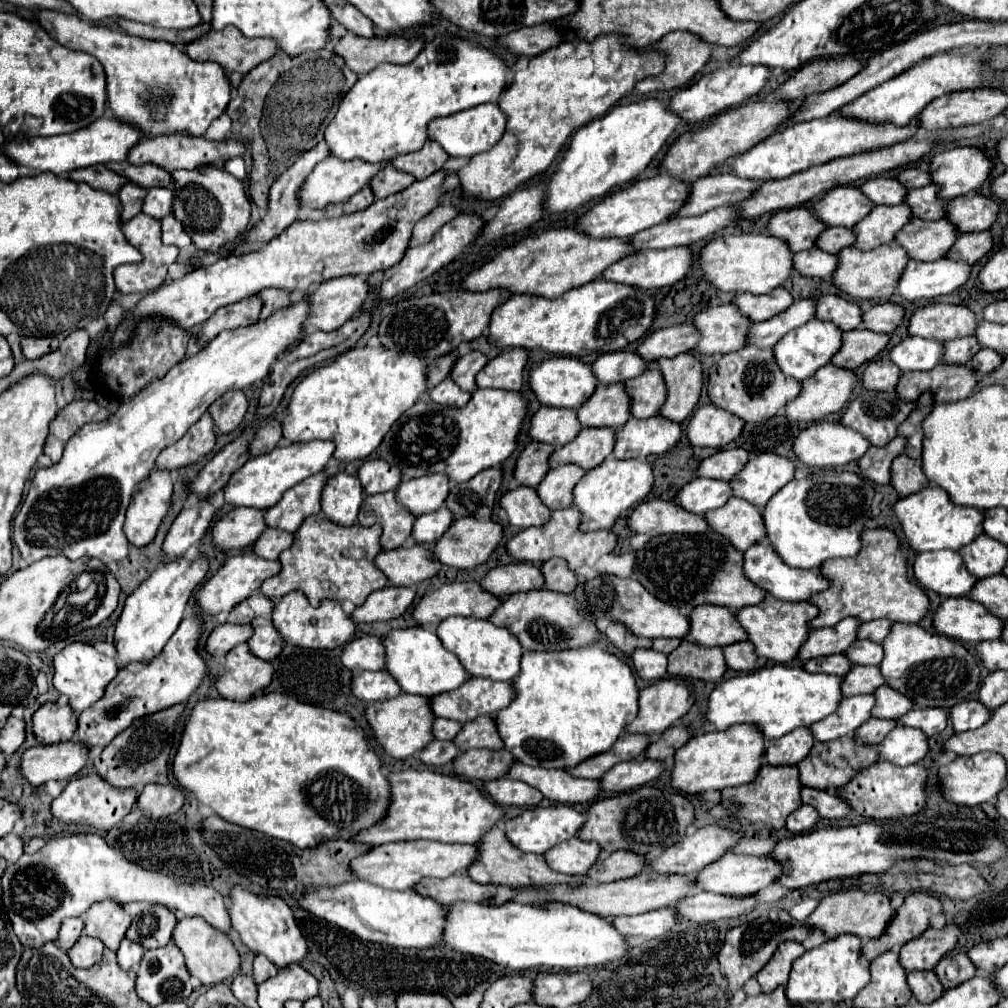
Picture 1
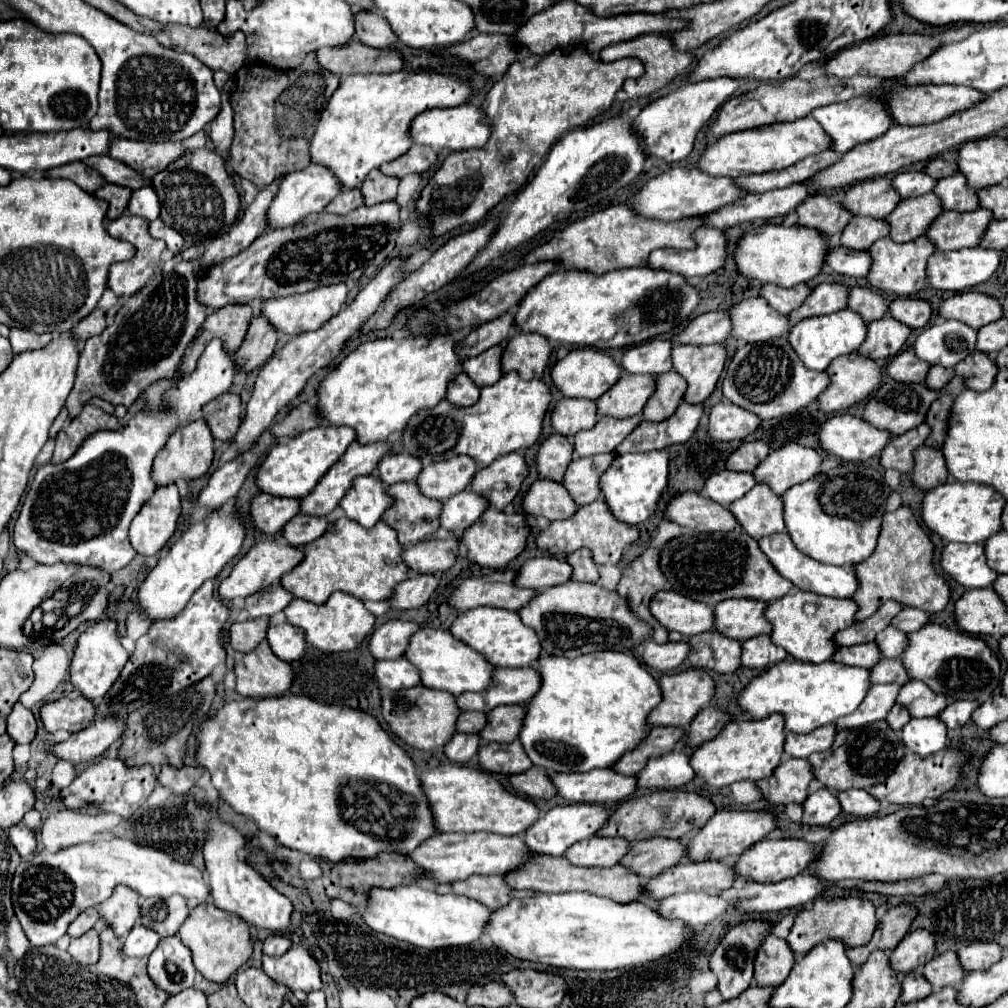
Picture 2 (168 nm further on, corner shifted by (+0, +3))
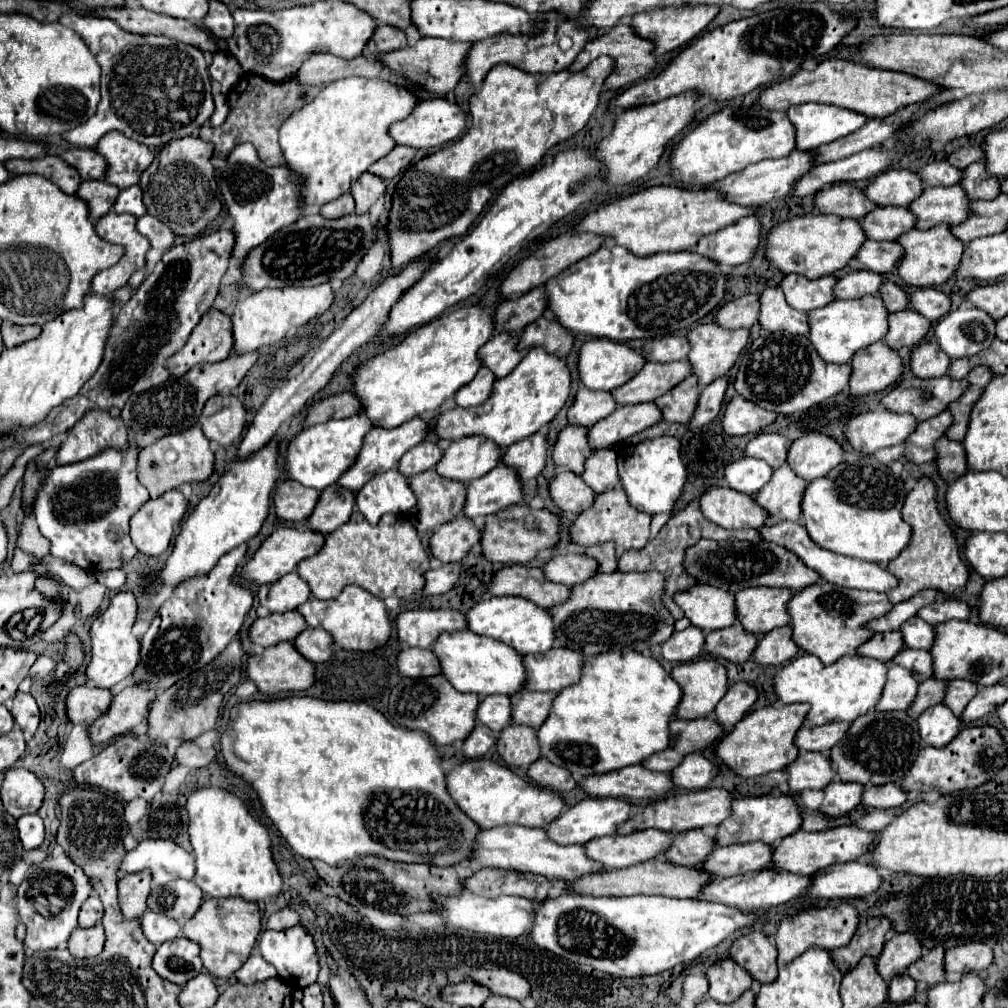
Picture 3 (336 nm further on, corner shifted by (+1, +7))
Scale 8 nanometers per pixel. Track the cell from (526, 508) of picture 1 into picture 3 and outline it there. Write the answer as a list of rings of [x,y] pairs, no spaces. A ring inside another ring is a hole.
[[[565,470],[565,472],[557,474],[555,478],[551,478],[549,496],[551,496],[553,504],[557,508],[561,508],[563,512],[579,514],[593,504],[595,494],[591,488],[587,488],[583,484],[581,476]]]

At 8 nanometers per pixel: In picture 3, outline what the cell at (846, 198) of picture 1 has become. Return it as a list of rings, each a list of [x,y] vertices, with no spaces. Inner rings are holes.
[[[889,168],[877,174],[863,192],[877,206],[909,206],[913,198],[921,196],[923,184],[915,172]]]

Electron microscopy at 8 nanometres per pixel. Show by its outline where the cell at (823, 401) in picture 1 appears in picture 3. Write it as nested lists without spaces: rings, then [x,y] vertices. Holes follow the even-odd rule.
[[[883,342],[871,344],[851,358],[849,392],[853,396],[867,396],[893,386],[901,376],[903,362],[899,354],[887,348]]]

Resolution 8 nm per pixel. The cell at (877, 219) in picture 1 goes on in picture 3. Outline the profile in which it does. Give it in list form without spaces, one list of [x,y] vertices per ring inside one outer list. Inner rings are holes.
[[[961,186],[925,188],[923,194],[909,204],[909,210],[917,218],[917,230],[927,230],[937,224],[955,226],[969,216],[969,198],[965,198]]]

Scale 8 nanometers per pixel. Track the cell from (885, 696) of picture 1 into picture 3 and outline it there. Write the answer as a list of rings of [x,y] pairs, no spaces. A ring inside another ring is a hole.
[[[951,680],[945,688],[945,696],[943,696],[943,704],[955,714],[961,714],[961,708],[965,708],[965,704],[975,696],[977,686],[969,680]]]

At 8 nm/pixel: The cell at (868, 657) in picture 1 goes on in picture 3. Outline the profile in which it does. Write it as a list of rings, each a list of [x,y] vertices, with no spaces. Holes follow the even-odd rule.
[[[909,618],[899,628],[903,636],[905,648],[917,648],[917,650],[929,650],[933,644],[933,626],[925,624],[919,618]]]

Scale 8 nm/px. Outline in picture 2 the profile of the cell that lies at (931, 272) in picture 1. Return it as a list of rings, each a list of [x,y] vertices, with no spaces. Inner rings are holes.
[[[962,248],[936,252],[928,260],[928,286],[962,292],[986,282],[1000,266],[1002,254],[994,248]]]

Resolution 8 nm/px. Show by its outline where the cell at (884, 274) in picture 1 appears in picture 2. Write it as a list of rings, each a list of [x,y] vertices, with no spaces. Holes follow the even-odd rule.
[[[920,236],[918,240],[912,240],[906,244],[898,244],[890,238],[882,238],[878,240],[878,244],[870,248],[874,266],[866,278],[874,288],[882,292],[896,294],[896,296],[914,296],[926,286],[926,260],[934,252],[936,252],[936,246],[928,236]]]

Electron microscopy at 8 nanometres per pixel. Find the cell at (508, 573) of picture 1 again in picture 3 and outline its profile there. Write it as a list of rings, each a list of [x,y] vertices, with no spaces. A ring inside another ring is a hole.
[[[565,554],[553,556],[545,566],[543,574],[549,582],[573,586],[591,578],[597,570],[597,562],[585,554]]]

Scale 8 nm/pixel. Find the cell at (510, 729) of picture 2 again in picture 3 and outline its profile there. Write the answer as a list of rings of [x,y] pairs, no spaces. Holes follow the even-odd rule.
[[[517,692],[509,696],[513,724],[539,728],[549,714],[553,696],[553,692]]]

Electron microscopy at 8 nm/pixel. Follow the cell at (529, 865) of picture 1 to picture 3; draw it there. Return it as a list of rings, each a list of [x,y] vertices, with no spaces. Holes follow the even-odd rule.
[[[653,858],[653,860],[647,860],[643,864],[635,864],[629,868],[585,874],[577,880],[567,880],[565,884],[567,884],[567,890],[583,894],[583,896],[635,896],[635,894],[645,894],[645,896],[669,896],[669,898],[693,898],[693,896],[697,896],[697,888],[701,888],[701,884],[709,884],[709,876],[701,876],[701,872],[697,872],[695,868],[675,866],[663,858]]]

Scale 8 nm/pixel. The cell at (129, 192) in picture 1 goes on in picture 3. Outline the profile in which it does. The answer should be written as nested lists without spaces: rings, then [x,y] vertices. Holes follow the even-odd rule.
[[[89,180],[79,186],[77,196],[87,202],[91,216],[95,220],[99,220],[113,208],[113,204],[119,196],[119,188],[109,182],[103,182],[103,180]]]

